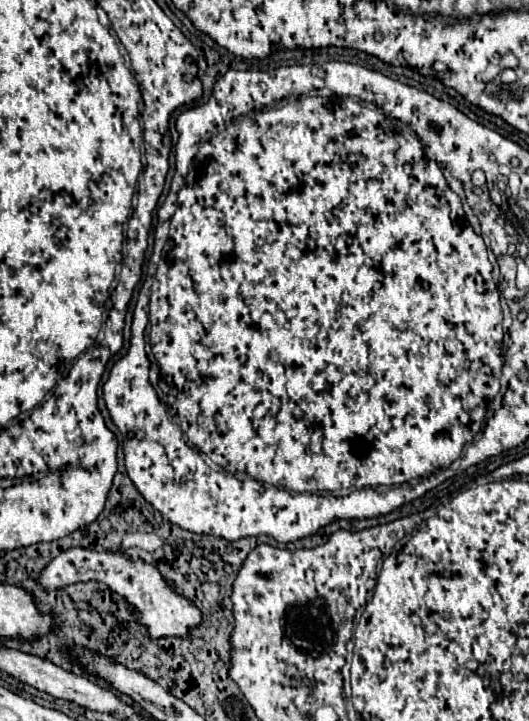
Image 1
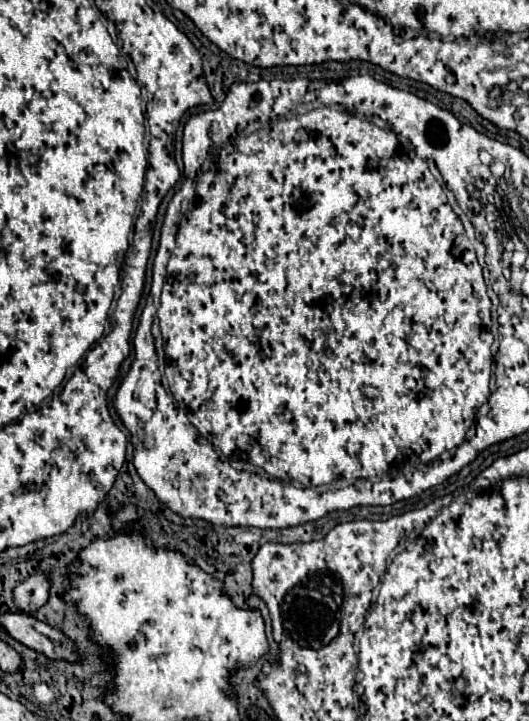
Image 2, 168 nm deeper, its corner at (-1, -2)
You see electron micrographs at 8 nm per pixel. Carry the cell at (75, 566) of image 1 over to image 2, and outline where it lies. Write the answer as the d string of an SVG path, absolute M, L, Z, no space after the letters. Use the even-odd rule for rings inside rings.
M33 574L13 590L15 606L25 614L35 614L49 598L47 574Z

